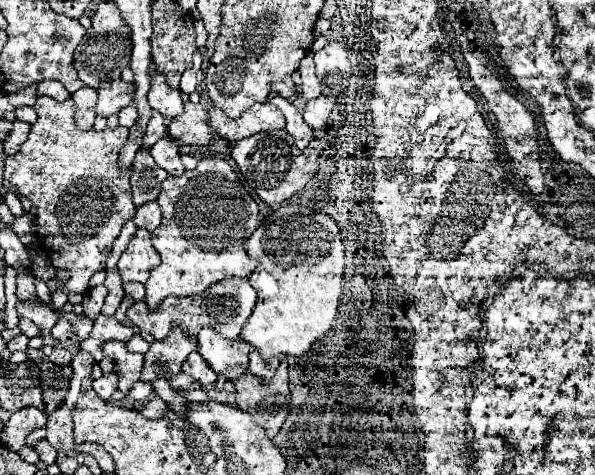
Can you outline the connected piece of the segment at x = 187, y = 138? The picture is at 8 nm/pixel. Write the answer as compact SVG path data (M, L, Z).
M186 102L184 112L170 120L168 134L180 144L206 146L212 140L212 128L208 124L208 112L200 104Z

